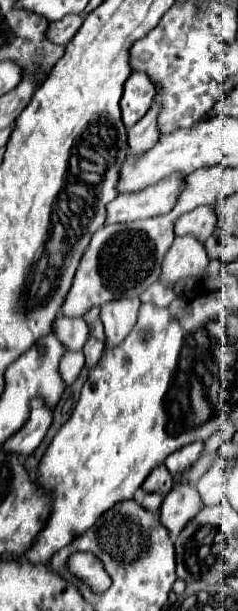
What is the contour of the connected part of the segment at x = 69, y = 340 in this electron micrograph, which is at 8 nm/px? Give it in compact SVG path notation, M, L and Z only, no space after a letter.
M59 315L55 319L53 333L57 333L57 339L69 351L81 351L85 339L89 335L89 327L87 327L87 323L83 319L69 319L65 315Z

